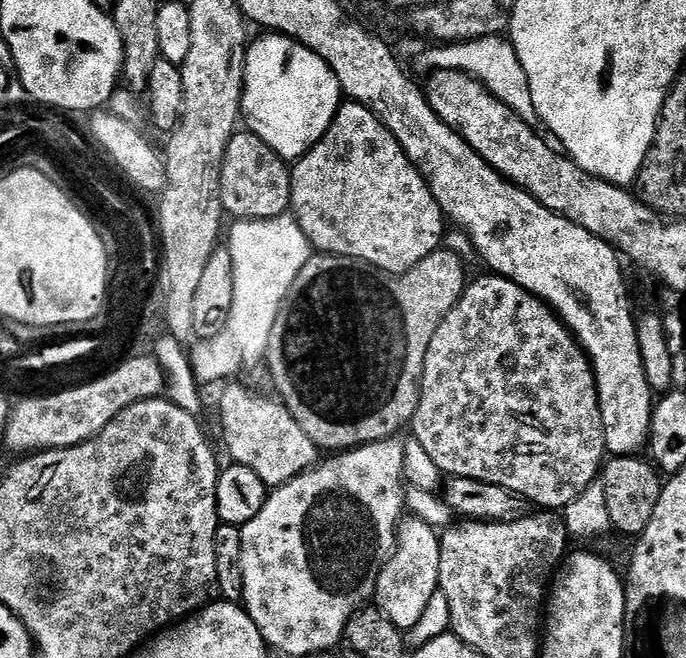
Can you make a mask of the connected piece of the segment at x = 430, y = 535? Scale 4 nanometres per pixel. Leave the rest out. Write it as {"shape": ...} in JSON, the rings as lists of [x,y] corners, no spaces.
{"shape":[[[417,516],[405,517],[397,532],[397,545],[391,559],[384,564],[376,583],[377,607],[396,628],[411,631],[421,621],[433,594],[439,591],[441,546],[437,529]]]}

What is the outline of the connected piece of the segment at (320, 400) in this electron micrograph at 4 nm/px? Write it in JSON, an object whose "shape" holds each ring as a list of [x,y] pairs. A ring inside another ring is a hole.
{"shape":[[[437,250],[431,252],[426,258],[414,266],[410,271],[404,272],[402,275],[392,275],[386,270],[382,270],[381,267],[375,266],[373,263],[362,262],[361,260],[355,260],[349,256],[333,256],[331,254],[313,254],[309,261],[302,268],[302,272],[298,274],[298,278],[295,278],[293,288],[289,291],[288,298],[281,306],[280,313],[277,316],[277,321],[274,322],[273,332],[270,334],[269,348],[266,357],[266,367],[268,366],[268,372],[272,375],[272,380],[276,383],[276,388],[279,399],[282,401],[284,407],[290,410],[290,414],[294,418],[294,422],[298,422],[298,426],[302,426],[302,430],[306,430],[306,434],[310,434],[310,438],[315,442],[317,449],[324,450],[324,448],[336,448],[332,450],[351,450],[353,448],[359,448],[362,444],[369,444],[376,440],[385,440],[387,438],[395,437],[400,434],[400,430],[404,429],[411,423],[414,414],[417,412],[418,402],[421,401],[421,378],[425,372],[425,360],[426,354],[429,353],[430,341],[434,338],[434,331],[441,325],[442,318],[457,304],[460,300],[460,296],[463,292],[463,288],[466,284],[464,280],[464,264],[463,257],[452,250]]]}

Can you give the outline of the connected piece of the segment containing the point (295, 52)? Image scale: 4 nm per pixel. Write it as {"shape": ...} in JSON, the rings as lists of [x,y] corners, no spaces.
{"shape":[[[264,34],[247,49],[241,98],[247,127],[286,162],[307,154],[326,134],[342,103],[338,78],[316,52],[290,36]]]}

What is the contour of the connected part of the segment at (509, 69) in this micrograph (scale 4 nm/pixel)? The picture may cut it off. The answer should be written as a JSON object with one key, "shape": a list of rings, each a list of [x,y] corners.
{"shape":[[[501,35],[486,36],[477,40],[434,47],[436,48],[428,48],[420,54],[428,70],[454,70],[475,76],[499,101],[514,110],[526,123],[533,126],[539,123],[533,95],[530,94],[529,79],[526,78],[526,72],[518,61],[517,52],[509,39]]]}

